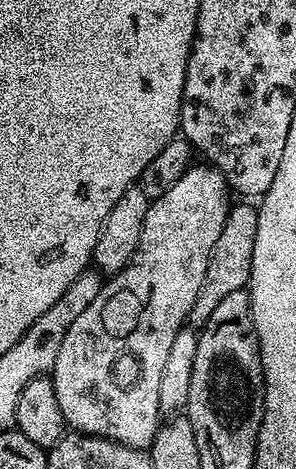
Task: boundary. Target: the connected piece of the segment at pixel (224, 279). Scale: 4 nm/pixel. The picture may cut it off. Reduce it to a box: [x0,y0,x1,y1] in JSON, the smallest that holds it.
[193,202,257,326]

